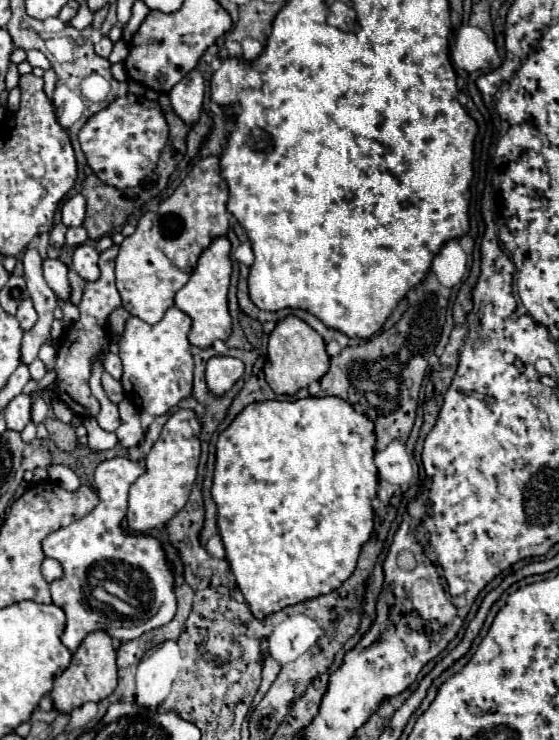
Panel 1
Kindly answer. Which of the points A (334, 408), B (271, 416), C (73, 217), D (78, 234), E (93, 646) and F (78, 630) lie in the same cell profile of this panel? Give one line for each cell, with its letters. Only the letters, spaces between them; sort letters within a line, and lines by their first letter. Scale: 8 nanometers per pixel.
A B
C
D
E
F

